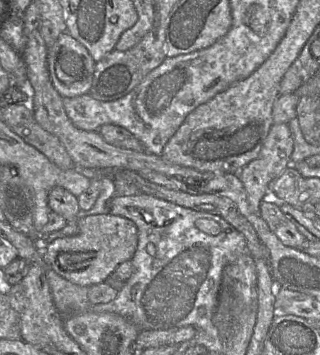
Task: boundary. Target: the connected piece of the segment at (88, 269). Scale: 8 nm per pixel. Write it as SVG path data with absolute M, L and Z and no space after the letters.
M111 214L90 215L77 219L79 232L73 236L55 238L41 245L46 264L66 280L89 287L105 282L117 266L131 260L138 244L135 223Z

